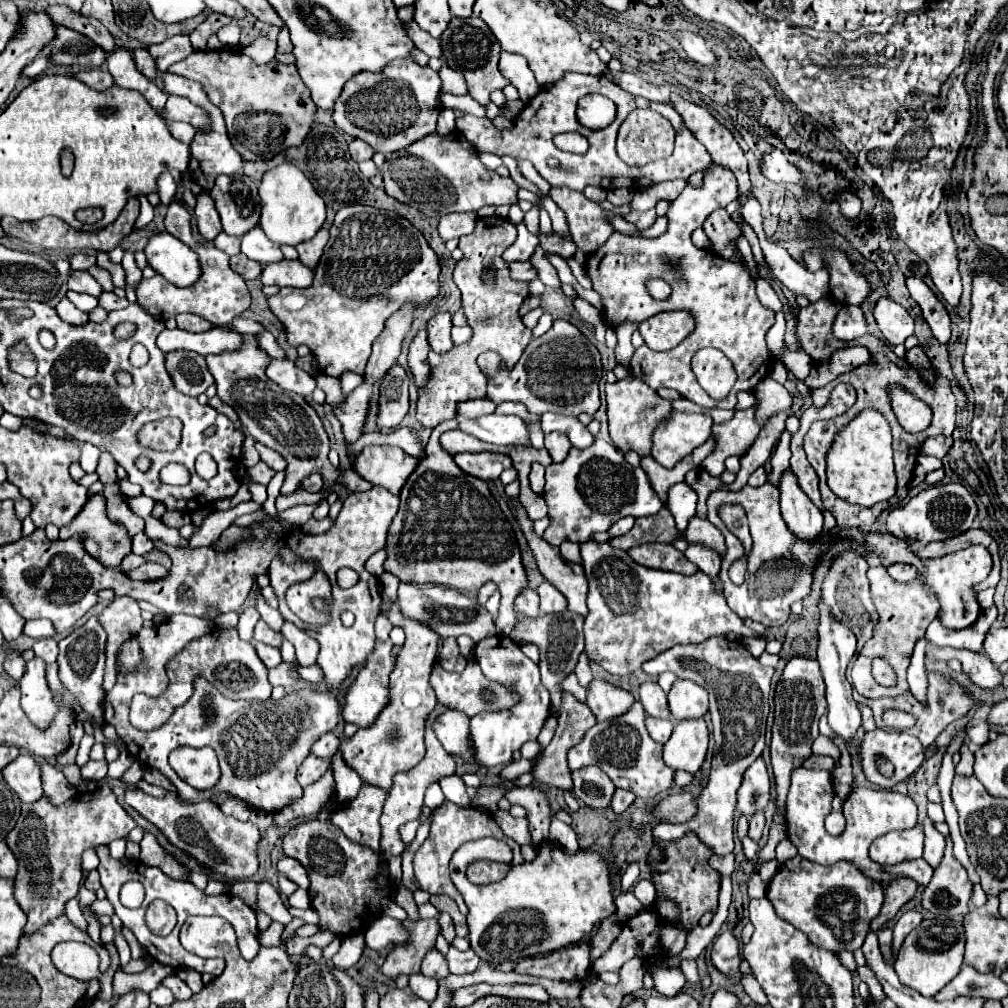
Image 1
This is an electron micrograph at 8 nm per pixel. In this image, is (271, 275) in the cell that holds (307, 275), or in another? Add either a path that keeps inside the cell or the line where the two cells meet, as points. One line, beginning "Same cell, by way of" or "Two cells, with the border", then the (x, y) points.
Same cell, by way of (281, 276)

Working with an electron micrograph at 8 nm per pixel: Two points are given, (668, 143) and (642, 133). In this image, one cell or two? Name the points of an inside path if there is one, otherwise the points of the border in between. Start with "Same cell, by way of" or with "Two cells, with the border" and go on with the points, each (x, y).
Same cell, by way of (660, 130)

